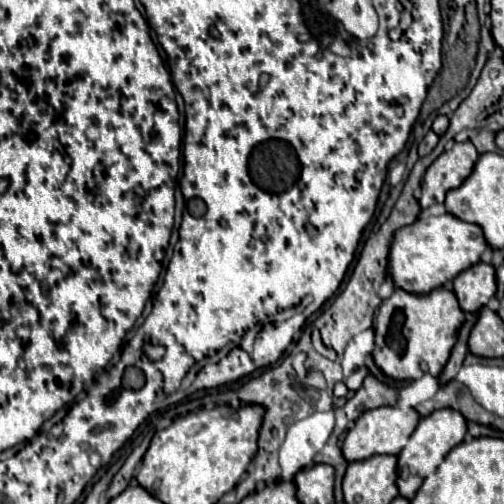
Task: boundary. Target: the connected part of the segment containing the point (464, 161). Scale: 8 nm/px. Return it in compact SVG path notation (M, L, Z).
M457 142L451 150L443 152L425 172L421 208L441 204L449 190L455 190L471 174L477 162L477 150L471 142Z

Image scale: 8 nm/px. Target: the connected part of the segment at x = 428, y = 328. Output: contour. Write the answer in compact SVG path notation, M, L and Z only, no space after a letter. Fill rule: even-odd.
M395 288L393 294L381 302L377 312L373 360L391 380L421 378L421 362L427 362L431 376L437 378L449 360L463 320L463 310L459 308L455 294L445 288L437 288L427 296L413 296Z

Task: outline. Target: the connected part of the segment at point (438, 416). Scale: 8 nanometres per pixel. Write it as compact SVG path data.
M451 408L435 410L431 416L421 418L421 422L415 428L415 432L411 434L407 446L397 456L397 488L399 488L399 496L411 500L415 496L415 492L419 490L419 486L423 484L423 478L437 470L437 466L443 462L447 452L465 438L465 432L467 432L465 418L459 412L451 410Z

